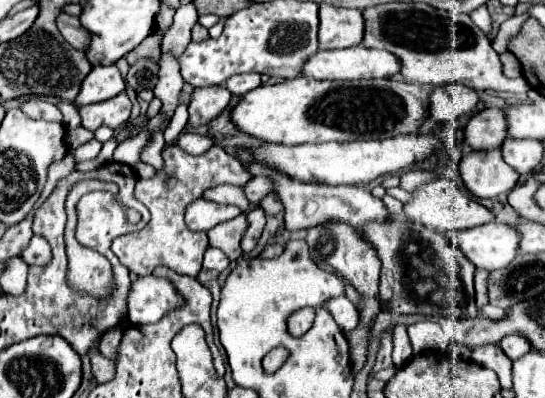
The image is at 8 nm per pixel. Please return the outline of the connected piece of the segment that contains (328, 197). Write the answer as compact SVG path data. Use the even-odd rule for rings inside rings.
M258 163L246 165L246 169L252 175L270 175L274 179L276 195L286 207L286 229L290 231L308 229L326 221L342 221L358 227L360 223L372 223L372 219L388 219L388 215L392 215L384 207L384 201L374 197L366 187L332 187L332 185L318 185L318 183L300 183Z

